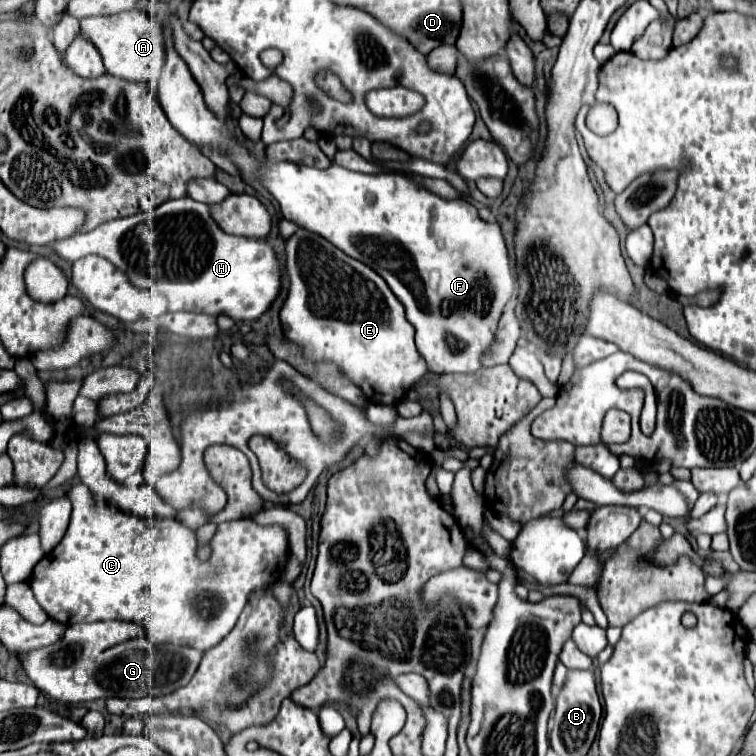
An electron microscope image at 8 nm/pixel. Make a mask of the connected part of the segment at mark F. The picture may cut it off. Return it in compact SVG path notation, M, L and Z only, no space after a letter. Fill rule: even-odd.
M168 36L166 62L160 76L160 104L170 124L194 146L210 148L230 160L240 176L258 180L280 204L286 220L304 226L310 232L324 236L344 254L362 260L376 270L406 308L406 318L416 328L416 348L426 360L430 372L438 374L470 374L482 368L482 356L492 348L498 320L504 304L510 300L516 288L516 276L510 268L508 248L500 230L500 224L488 224L478 218L476 208L464 200L444 200L402 174L360 174L332 164L326 170L314 166L302 166L294 162L270 162L264 156L254 156L238 138L228 130L226 122L218 118L202 98L202 90L192 78L188 66L172 50Z

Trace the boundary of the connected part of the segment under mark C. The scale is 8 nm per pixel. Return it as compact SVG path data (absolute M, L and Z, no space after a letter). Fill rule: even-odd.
M86 484L72 486L68 498L72 500L74 510L66 536L36 564L28 582L46 614L62 624L130 620L142 624L152 642L176 642L208 650L234 628L254 590L278 582L290 558L288 532L282 526L260 526L252 518L222 522L210 540L210 558L200 560L196 556L198 540L195 532L176 518L130 516L116 506L108 506L108 502L100 502Z

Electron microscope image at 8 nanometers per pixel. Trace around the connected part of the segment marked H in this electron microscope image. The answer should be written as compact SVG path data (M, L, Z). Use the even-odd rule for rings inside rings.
M192 198L168 200L152 212L104 222L90 232L80 232L72 238L56 242L54 250L66 260L78 260L88 254L104 256L114 266L124 270L134 286L156 288L160 294L164 294L168 298L170 312L186 310L214 316L226 314L234 320L256 320L272 308L274 300L282 290L282 268L274 248L258 238L234 236L224 232L212 218L210 206Z

